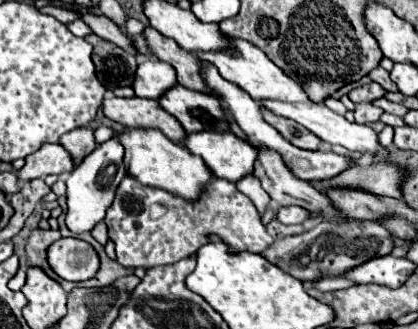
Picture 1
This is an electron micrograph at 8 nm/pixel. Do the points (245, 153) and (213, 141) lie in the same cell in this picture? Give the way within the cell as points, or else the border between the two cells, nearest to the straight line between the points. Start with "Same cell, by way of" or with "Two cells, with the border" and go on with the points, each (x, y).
Same cell, by way of (229, 148)

